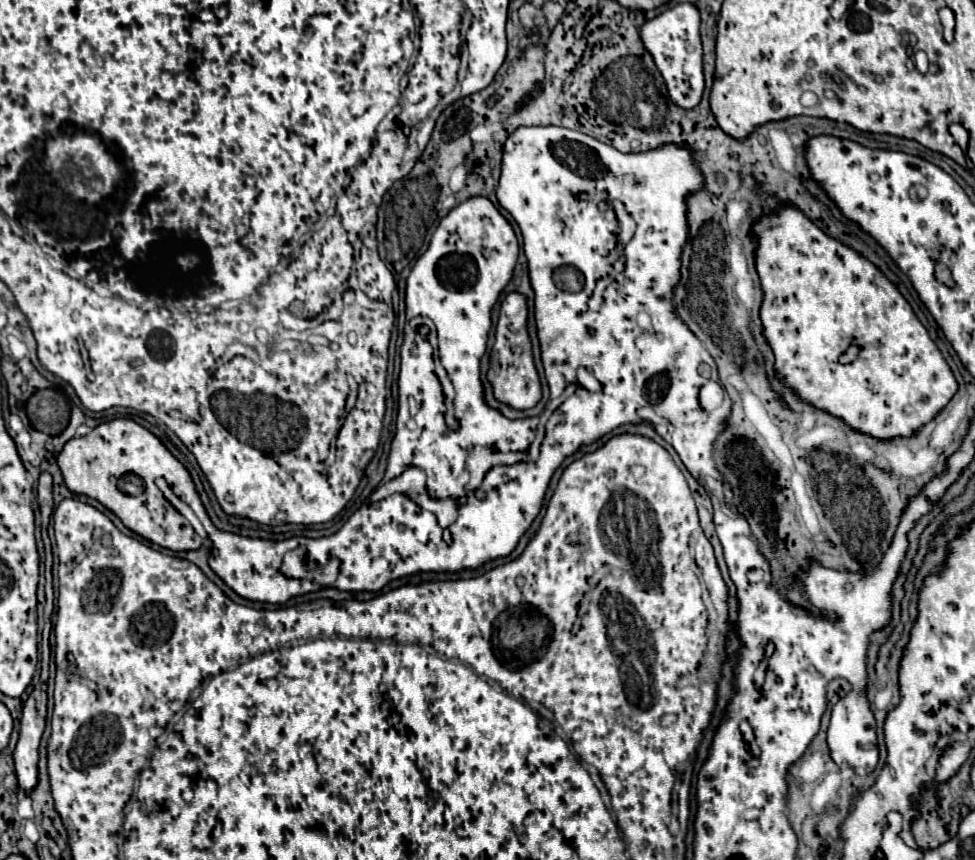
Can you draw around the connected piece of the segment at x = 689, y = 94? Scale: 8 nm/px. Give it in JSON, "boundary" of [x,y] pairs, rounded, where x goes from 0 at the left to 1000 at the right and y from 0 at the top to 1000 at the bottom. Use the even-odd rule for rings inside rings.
{"boundary":[[[694,5],[692,9],[664,23],[655,35],[662,56],[682,93],[684,109],[690,121],[701,128],[709,128],[721,112],[721,58],[718,43],[717,14],[711,5]]]}

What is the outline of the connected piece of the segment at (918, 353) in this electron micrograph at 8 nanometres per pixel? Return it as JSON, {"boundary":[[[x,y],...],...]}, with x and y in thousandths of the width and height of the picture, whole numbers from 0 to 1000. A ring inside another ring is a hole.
{"boundary":[[[807,240],[797,244],[791,251],[783,251],[778,256],[778,323],[781,323],[781,333],[785,340],[785,349],[781,356],[781,372],[785,379],[785,393],[789,398],[789,402],[795,409],[795,430],[801,433],[801,440],[805,442],[807,449],[811,449],[826,467],[852,479],[854,484],[861,484],[863,488],[867,488],[873,498],[879,498],[887,505],[893,505],[897,509],[916,509],[916,507],[934,507],[943,495],[947,495],[949,491],[953,491],[955,486],[961,484],[961,479],[977,463],[977,458],[982,456],[982,444],[969,421],[969,416],[965,414],[965,409],[961,407],[959,398],[953,393],[949,379],[941,372],[941,367],[936,365],[934,356],[930,353],[930,349],[922,342],[922,337],[885,298],[881,298],[877,291],[873,291],[871,286],[854,279],[852,274],[848,274],[846,270],[842,270],[822,244],[817,244],[815,240]],[[877,400],[881,405],[881,414],[879,419],[871,421],[871,423],[863,423],[861,414],[869,409],[869,405]]]}

